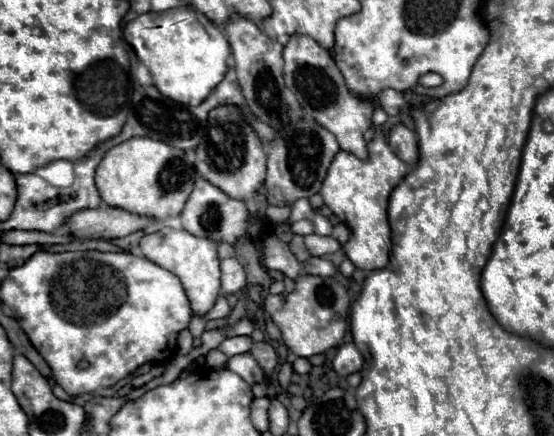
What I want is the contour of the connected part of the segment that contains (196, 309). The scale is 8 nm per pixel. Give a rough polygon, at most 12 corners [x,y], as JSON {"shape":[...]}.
{"shape":[[162,228],[140,252],[176,274],[192,312],[220,294],[216,242]]}

